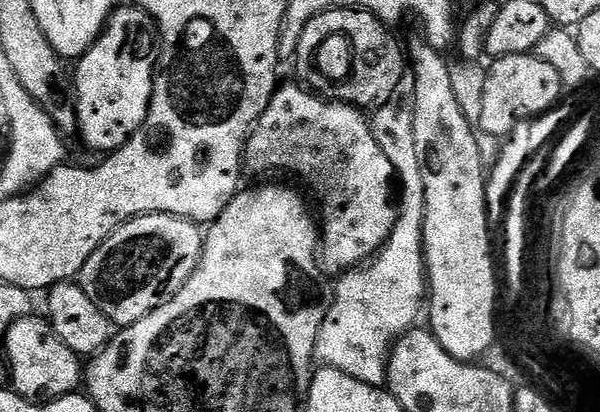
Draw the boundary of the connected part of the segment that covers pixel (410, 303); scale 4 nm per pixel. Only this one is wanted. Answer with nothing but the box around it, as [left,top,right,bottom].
[314,71,428,386]

